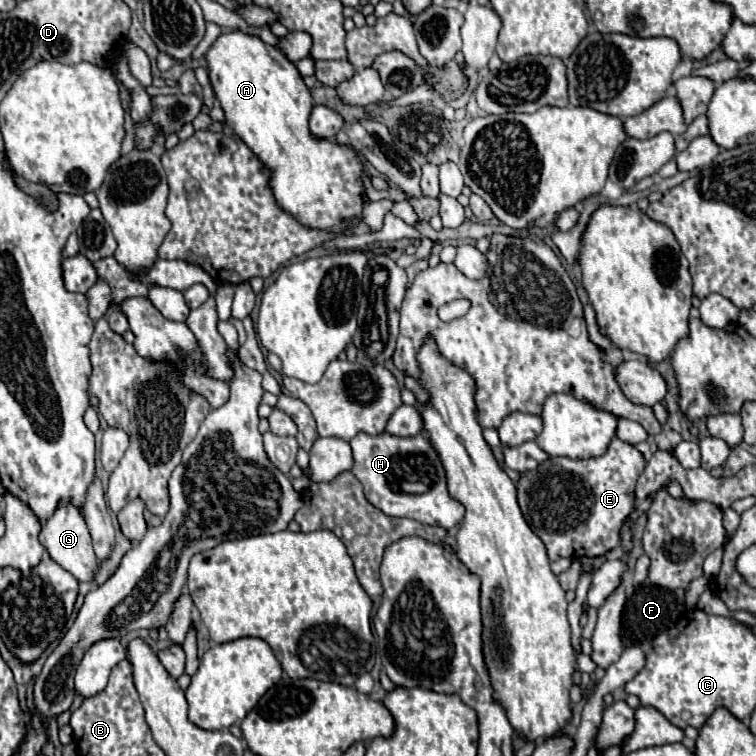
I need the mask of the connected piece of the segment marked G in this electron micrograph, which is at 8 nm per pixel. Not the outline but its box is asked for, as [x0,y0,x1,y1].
[39,502,97,582]

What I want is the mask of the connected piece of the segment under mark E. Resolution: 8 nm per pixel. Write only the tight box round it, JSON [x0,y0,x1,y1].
[517,438,645,558]

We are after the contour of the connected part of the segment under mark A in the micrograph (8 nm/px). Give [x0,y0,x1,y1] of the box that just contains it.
[205,30,365,232]

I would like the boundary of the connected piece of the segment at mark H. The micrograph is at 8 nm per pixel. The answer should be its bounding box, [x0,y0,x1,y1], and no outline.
[351,434,465,528]

